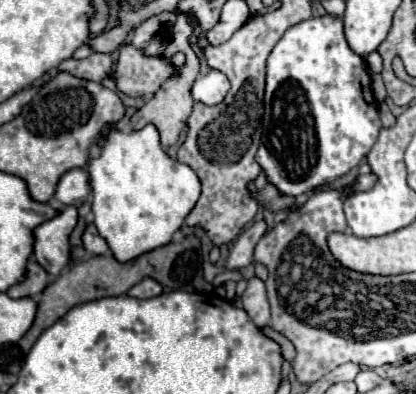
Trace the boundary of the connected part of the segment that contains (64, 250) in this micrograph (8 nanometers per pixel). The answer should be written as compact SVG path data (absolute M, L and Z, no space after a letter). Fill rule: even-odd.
M64 208L56 218L40 224L34 232L36 236L34 258L52 276L58 276L70 264L68 238L76 224L78 224L76 208Z

